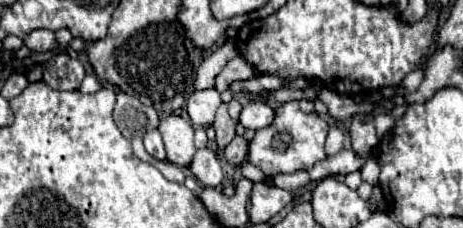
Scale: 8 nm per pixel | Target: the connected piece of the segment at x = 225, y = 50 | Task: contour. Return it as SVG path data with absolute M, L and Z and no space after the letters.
M229 38L219 50L215 50L209 58L205 58L195 74L195 90L207 90L215 86L215 78L217 74L225 68L225 64L235 58L239 52L235 50L235 42L233 38Z

